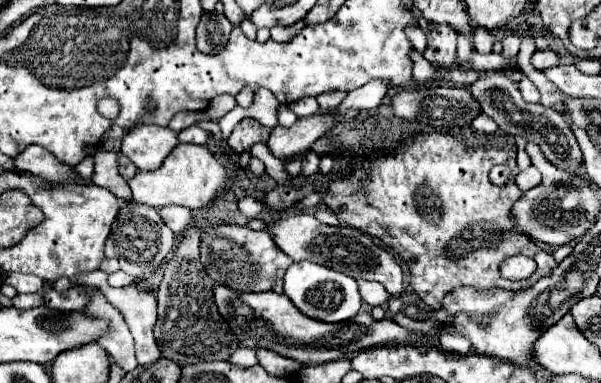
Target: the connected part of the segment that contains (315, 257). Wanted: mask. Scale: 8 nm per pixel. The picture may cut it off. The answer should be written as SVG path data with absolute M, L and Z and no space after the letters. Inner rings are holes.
M300 213L292 217L284 217L280 221L274 221L266 225L266 231L274 237L274 243L278 249L282 249L288 257L292 257L296 263L298 261L314 261L318 265L326 265L334 271L346 273L354 279L366 279L366 281L378 281L386 287L386 291L392 297L404 295L404 285L402 285L402 269L394 261L394 257L376 245L374 239L370 239L366 233L352 229L352 227L330 227L314 219L312 215Z

